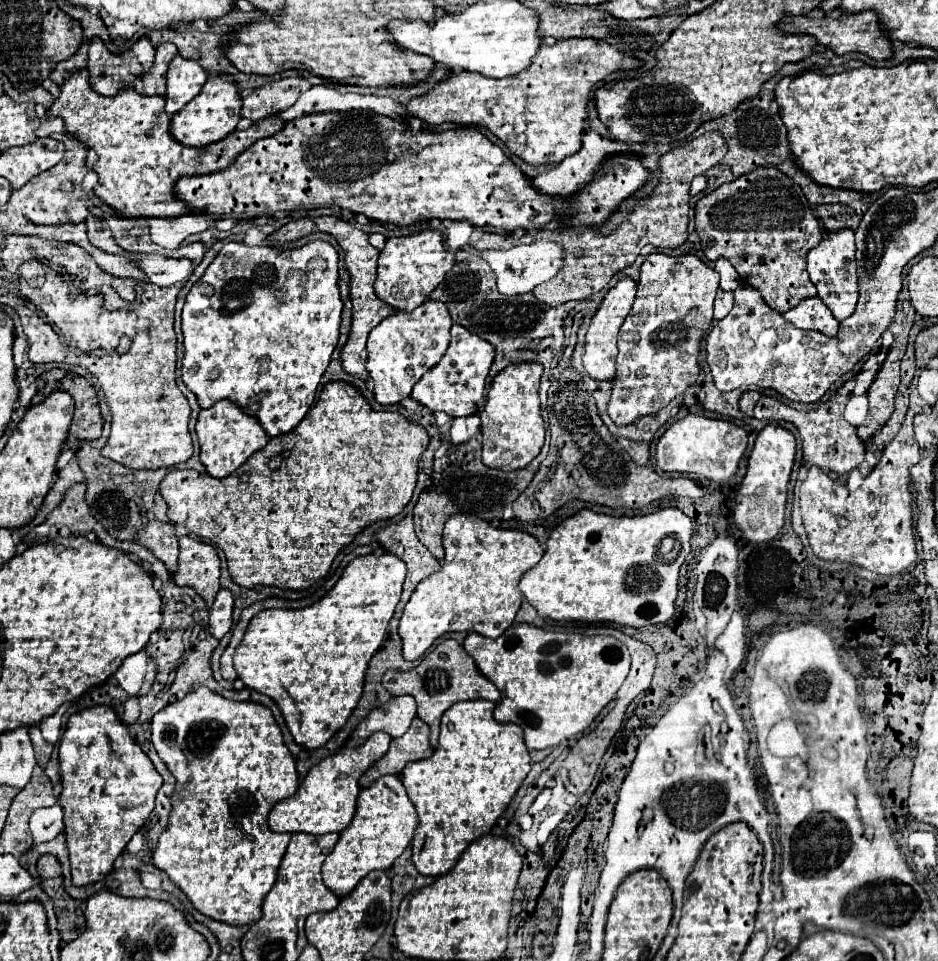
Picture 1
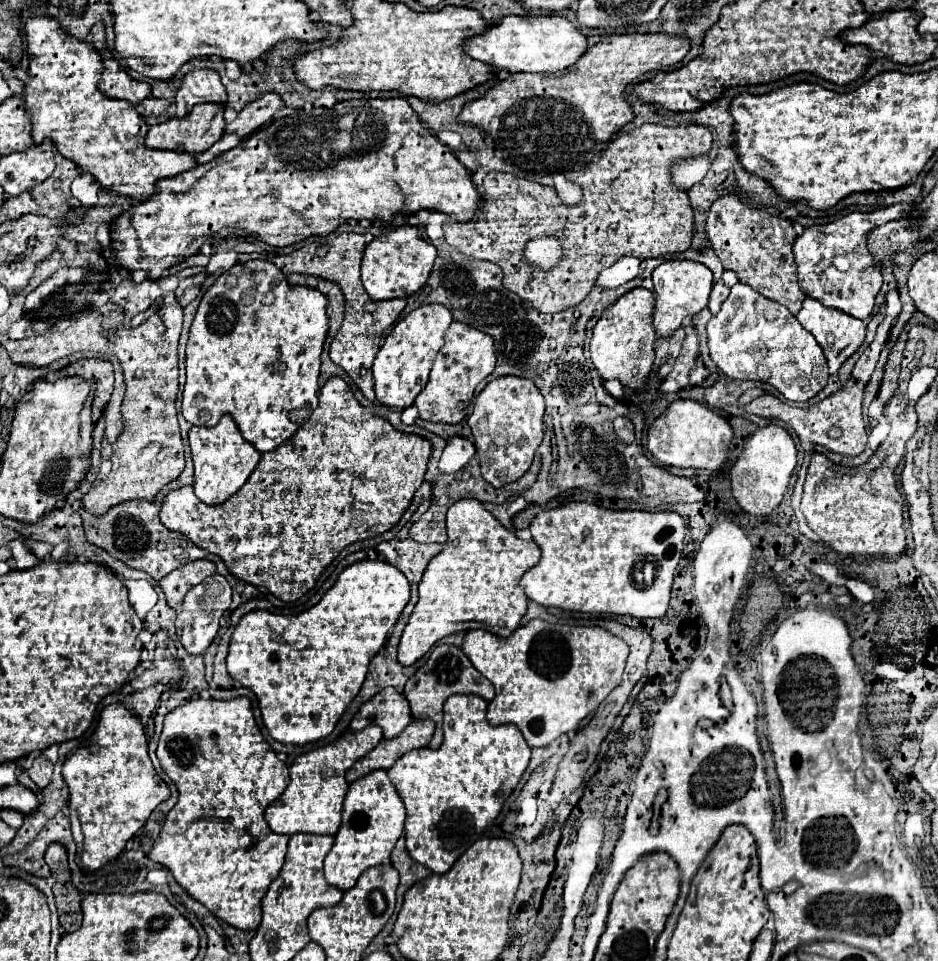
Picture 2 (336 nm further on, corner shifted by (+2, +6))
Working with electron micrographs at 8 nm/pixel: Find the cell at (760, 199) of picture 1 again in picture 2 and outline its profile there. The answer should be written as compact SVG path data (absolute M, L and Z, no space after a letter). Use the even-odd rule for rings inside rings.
M725 195L711 205L705 231L725 269L735 271L741 283L751 285L763 297L785 305L793 315L797 315L805 293L799 289L795 275L797 265L793 261L791 247L797 233L789 219L781 219L765 209L745 205L737 199L737 195Z

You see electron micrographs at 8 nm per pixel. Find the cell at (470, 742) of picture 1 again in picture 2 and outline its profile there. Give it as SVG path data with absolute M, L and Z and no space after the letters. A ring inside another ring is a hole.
M451 695L445 701L445 741L433 751L429 747L413 749L405 753L387 771L391 783L395 785L403 805L407 809L405 819L405 839L409 855L431 869L433 873L447 873L457 857L473 845L479 833L499 815L505 799L517 787L521 775L525 773L531 757L531 749L515 725L493 727L487 717L487 701L475 695Z

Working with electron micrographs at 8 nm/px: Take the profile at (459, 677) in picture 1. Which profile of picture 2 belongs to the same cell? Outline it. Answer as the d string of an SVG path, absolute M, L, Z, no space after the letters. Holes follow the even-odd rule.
M437 645L433 649L431 657L427 659L427 663L423 667L419 667L413 677L409 677L403 693L411 705L413 719L433 719L437 723L435 735L429 743L431 749L439 749L443 743L443 729L441 729L443 727L443 703L447 697L451 697L455 693L475 693L475 695L483 697L485 701L491 701L495 697L495 689L493 689L491 681L485 679L481 673L477 673L477 669L471 665L471 661L465 657L465 653L455 645Z

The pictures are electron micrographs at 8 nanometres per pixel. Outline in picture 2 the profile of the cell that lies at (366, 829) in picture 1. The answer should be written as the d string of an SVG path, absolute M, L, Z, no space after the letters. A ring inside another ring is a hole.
M373 771L349 785L343 803L343 823L335 835L335 845L325 857L325 879L329 885L347 891L357 883L357 877L373 867L389 861L389 855L403 833L405 805L397 795L387 771Z

